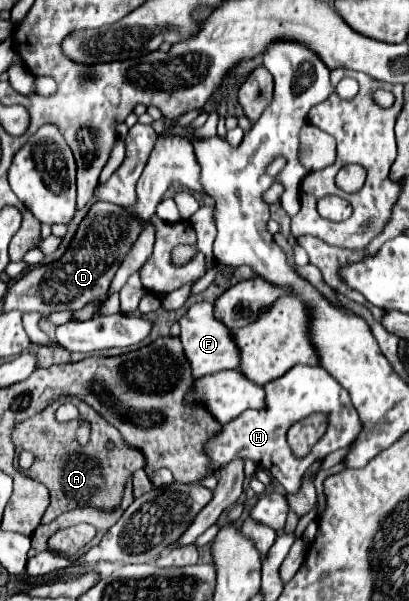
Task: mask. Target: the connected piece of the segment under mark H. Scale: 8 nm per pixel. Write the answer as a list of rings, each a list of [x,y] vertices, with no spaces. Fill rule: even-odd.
[[[293,366],[287,374],[269,382],[265,392],[267,406],[263,410],[245,410],[241,416],[233,418],[219,434],[211,438],[211,442],[205,446],[205,452],[213,470],[219,470],[223,464],[235,458],[251,458],[261,468],[269,470],[287,492],[297,492],[307,468],[315,460],[325,458],[339,448],[347,448],[353,442],[353,436],[357,436],[357,430],[361,430],[361,422],[351,404],[349,392],[321,366]],[[317,412],[327,416],[327,430],[305,458],[297,458],[287,442],[287,430],[295,422],[301,422]]]

